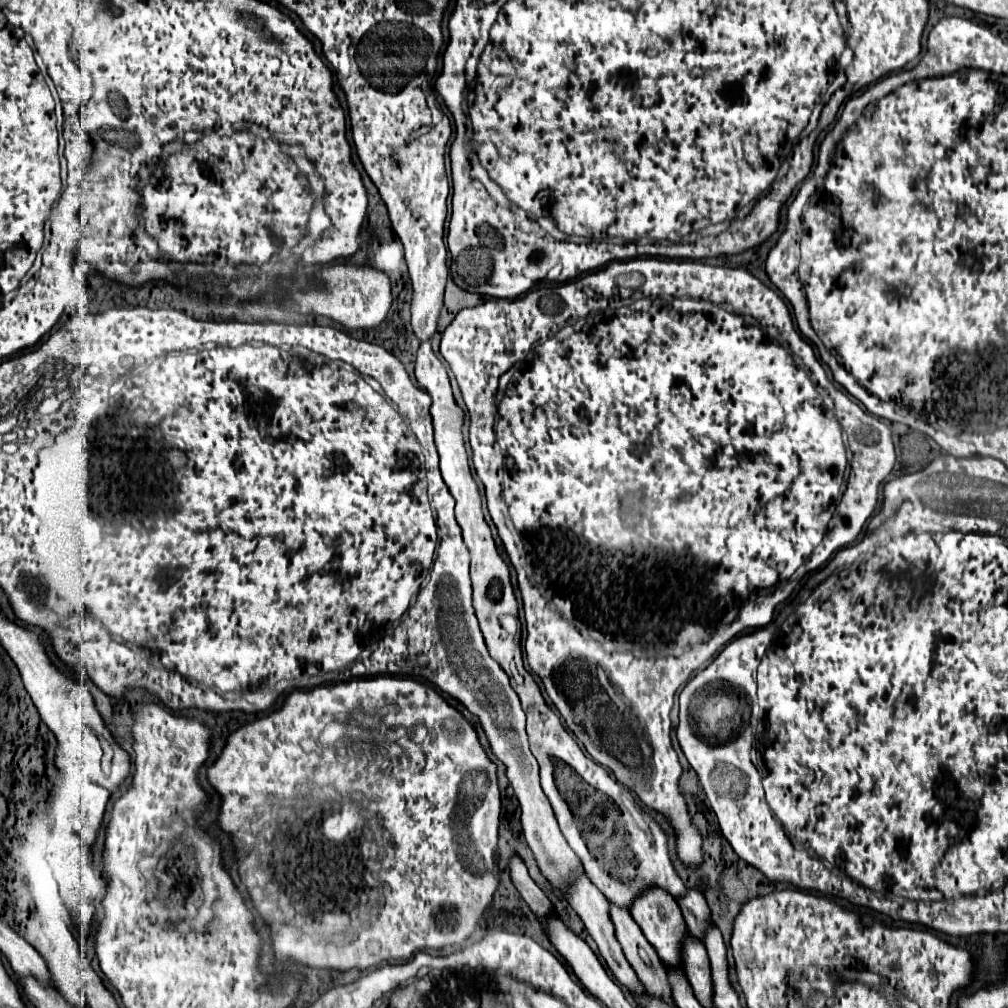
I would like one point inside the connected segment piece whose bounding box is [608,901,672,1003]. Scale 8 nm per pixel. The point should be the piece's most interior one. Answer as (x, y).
(640, 954)

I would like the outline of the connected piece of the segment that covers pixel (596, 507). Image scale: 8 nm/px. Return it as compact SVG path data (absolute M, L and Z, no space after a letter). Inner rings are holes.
M654 257L630 259L630 261L616 261L616 263L610 263L608 267L600 269L600 271L596 271L596 273L592 271L592 273L584 275L584 277L578 279L578 281L570 281L570 283L564 283L564 285L546 283L546 285L542 285L542 287L538 287L538 289L528 291L524 297L510 299L510 301L509 299L488 299L484 301L484 303L476 305L476 307L462 309L462 311L454 317L454 321L446 327L446 331L444 331L442 341L440 341L440 353L442 353L442 357L444 357L444 359L450 363L450 367L452 367L452 373L454 373L454 377L456 377L456 381L458 381L458 387L460 387L460 391L462 391L462 397L464 397L464 403L466 403L466 409L468 409L468 415L470 415L468 433L470 433L470 447L472 447L472 463L474 463L476 475L478 475L480 481L484 483L488 513L490 513L490 517L492 517L492 521L494 521L494 525L496 525L496 529L498 529L498 535L500 535L500 539L502 539L502 545L504 545L504 549L508 551L510 561L512 561L512 565L514 565L514 569L516 569L516 573L518 573L518 587L520 587L522 601L524 601L526 629L528 629L528 637L526 637L526 659L528 659L528 665L530 665L532 673L540 677L540 681L542 681L542 685L544 685L548 697L550 697L552 703L554 703L554 707L556 707L558 713L564 717L568 729L582 741L582 745L584 745L586 751L592 755L592 759L594 759L596 763L600 763L602 767L610 769L610 773L612 773L622 785L626 785L628 789L632 789L632 791L640 797L640 801L642 801L644 805L648 805L650 809L656 809L656 811L664 813L664 815L670 819L670 823L674 825L674 829L676 829L676 835L678 835L678 855L680 855L680 859L682 859L686 865L700 865L700 863L702 863L702 851L700 851L700 847L702 847L702 837L700 837L698 829L692 825L692 821L690 821L690 817L688 817L688 811L686 811L686 801L684 801L684 797L682 797L680 791L678 791L678 779L680 779L680 775L682 775L682 767L680 767L680 763L678 763L676 751L672 749L672 723L670 719L672 703L674 703L674 693L678 691L680 685L684 685L684 683L690 679L690 675L692 675L694 671L698 671L702 665L706 665L706 663L716 655L716 651L720 651L734 635L738 635L740 629L744 631L744 629L748 629L748 627L766 627L766 625L772 621L772 617L774 617L774 609L792 595L806 573L820 569L824 563L830 561L830 557L832 557L838 549L842 549L842 547L846 547L848 543L854 543L854 541L858 539L862 527L866 525L866 521L874 515L874 511L876 511L876 507L878 507L880 485L886 481L886 477L890 475L890 471L892 471L892 467L894 467L894 463L896 463L896 451L894 451L890 427L884 425L884 423L882 423L880 419L876 419L874 415L864 413L862 407L860 407L856 401L852 401L848 395L844 395L844 393L838 391L836 387L834 387L834 407L836 407L836 415L826 407L826 401L824 401L822 393L816 389L816 383L822 385L826 391L832 391L832 389L830 389L832 385L828 383L828 377L826 377L822 365L816 361L812 347L810 347L810 345L802 339L802 335L794 329L792 316L788 307L786 307L786 303L784 303L782 297L778 297L768 285L764 285L760 279L756 279L754 275L750 275L748 271L744 271L744 269L740 269L740 267L736 267L736 269L730 269L730 267L712 267L712 265L694 263L694 261L666 261L666 259L654 259ZM632 271L642 273L644 279L646 279L644 285L638 289L644 297L634 299L634 303L622 305L622 307L620 307L620 305L608 305L608 303L614 299L614 295L620 293L620 287L616 285L614 279L616 279L618 275L622 275L622 273L632 273ZM516 361L520 361L520 363L526 361L526 375L524 375L524 377L516 377L516 381L510 382L508 385L509 388L505 394L506 396L504 396L502 401L497 405L498 421L495 425L494 435L494 433L492 433L492 423L494 423L494 419L496 419L494 393L496 393L496 387L498 387L498 379L500 379L500 375L506 373ZM840 425L842 425L842 429L848 433L848 441L850 441L850 451L852 451L852 461L850 461L850 465L852 465L852 477L850 477L850 483L846 485L846 491L844 491L844 495L842 495L842 499L840 499L840 503L838 503L838 507L836 507L836 501L838 501L838 497L840 497L840 487L842 487L842 483L844 483L844 471L846 471L846 467L848 467L846 445L844 445L844 441L842 441L842 429L840 429ZM504 501L506 501L506 505L508 505L510 519L512 519L514 527L516 527L520 533L514 531L514 527L506 525L506 519L504 519ZM540 585L542 585L544 593L550 593L550 603L548 603L548 597L546 597L546 595L540 595ZM570 659L594 661L594 663L600 665L604 671L586 671L586 663L570 663ZM616 689L618 689L618 695L622 695L622 699L616 701L616 705L614 705L614 691L616 691ZM638 721L644 725L644 743L642 743L642 745L638 745Z

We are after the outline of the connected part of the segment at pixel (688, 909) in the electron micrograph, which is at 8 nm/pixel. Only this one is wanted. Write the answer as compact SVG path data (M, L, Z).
M686 889L686 893L680 895L680 899L676 899L676 903L678 903L692 935L702 939L704 925L710 921L710 909L706 905L704 895L698 889Z

